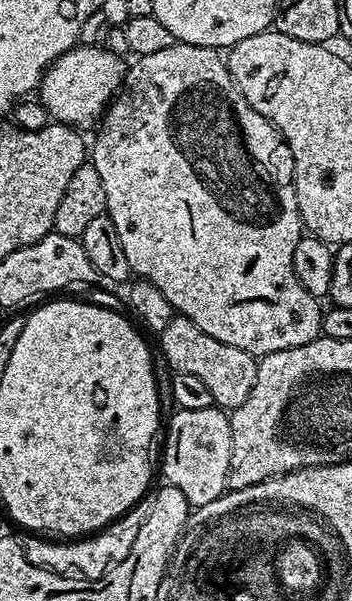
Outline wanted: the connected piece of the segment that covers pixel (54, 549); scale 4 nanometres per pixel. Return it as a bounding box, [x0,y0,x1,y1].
[23,495,154,581]

